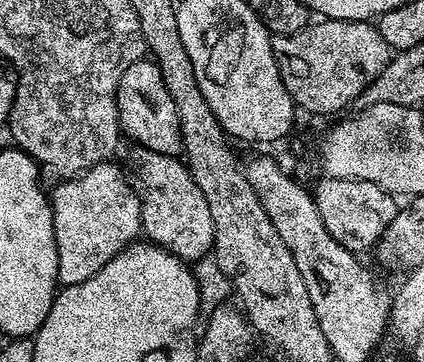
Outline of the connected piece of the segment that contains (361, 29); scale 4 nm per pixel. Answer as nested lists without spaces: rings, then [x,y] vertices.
[[[318,19],[298,33],[287,37],[275,36],[273,42],[274,58],[288,95],[299,110],[307,109],[310,113],[341,114],[349,110],[350,101],[357,102],[361,98],[362,93],[376,79],[376,75],[380,75],[380,71],[388,67],[392,56],[391,47],[388,43],[384,43],[384,35],[380,35],[377,24],[368,21]]]

